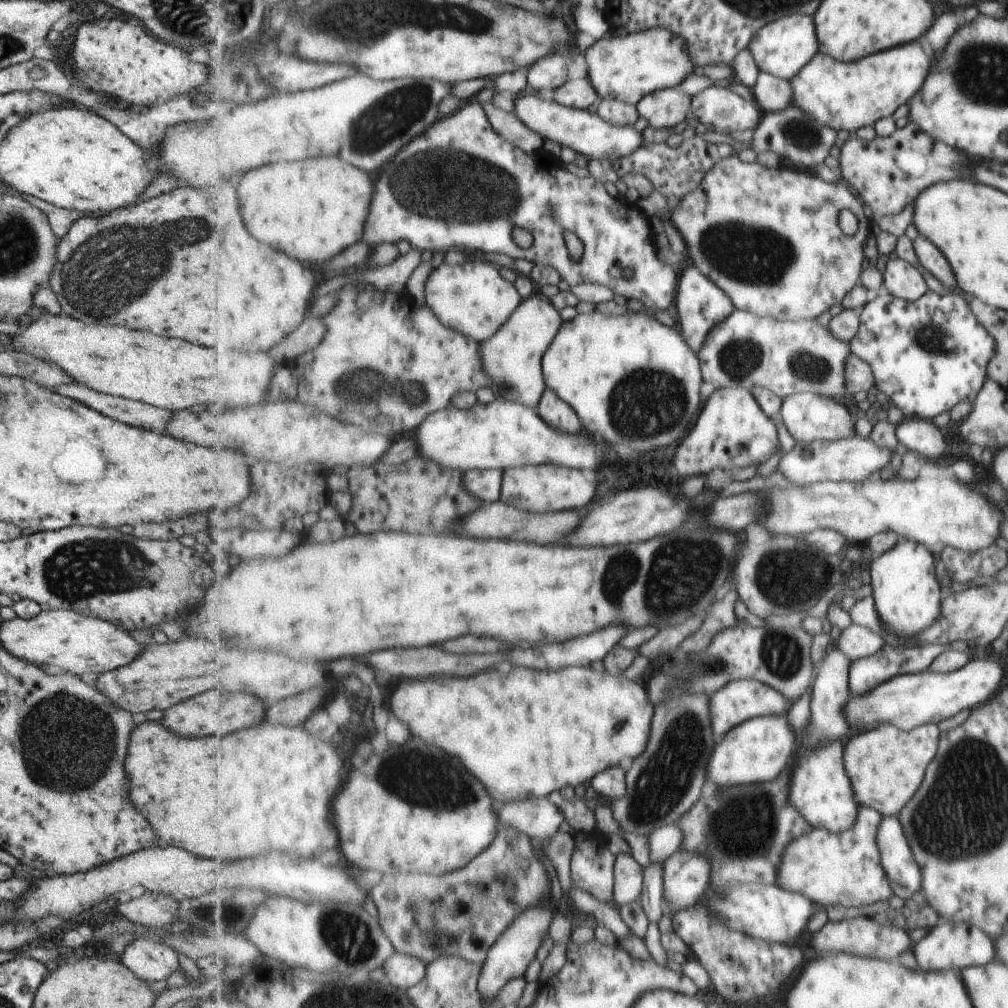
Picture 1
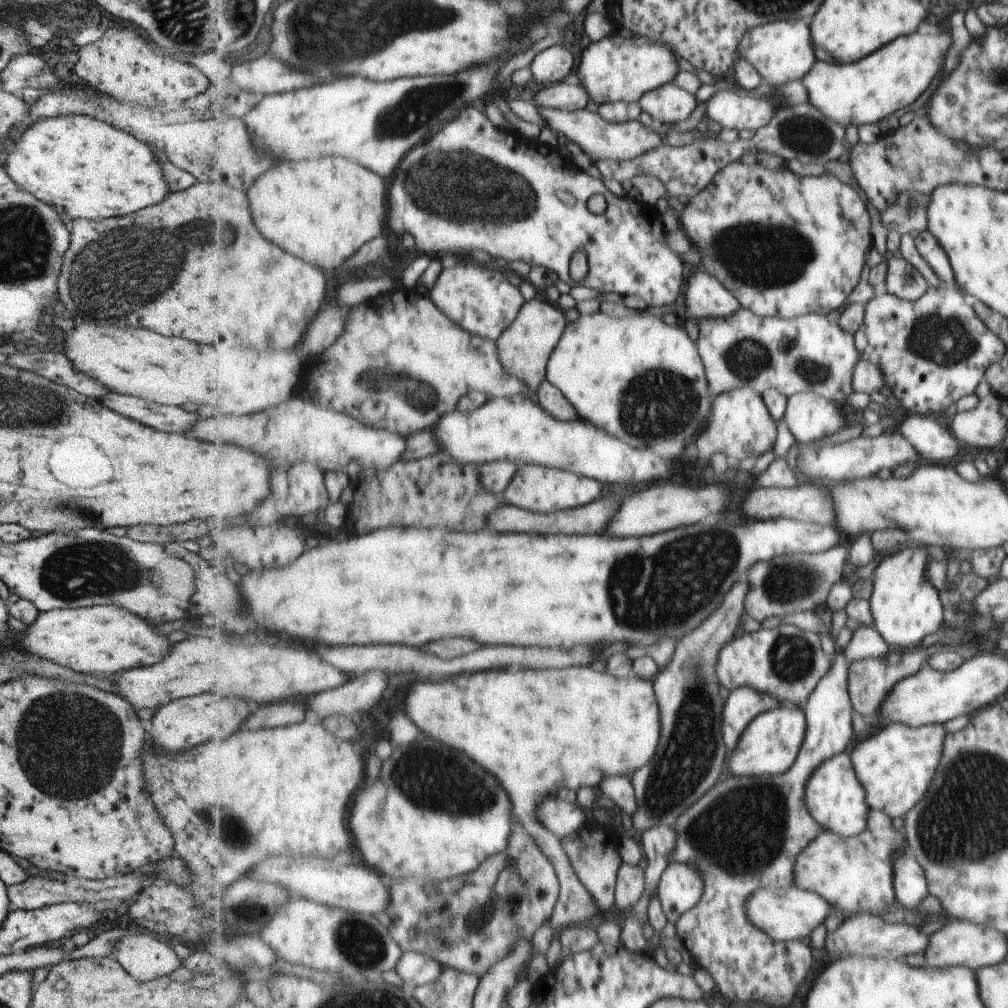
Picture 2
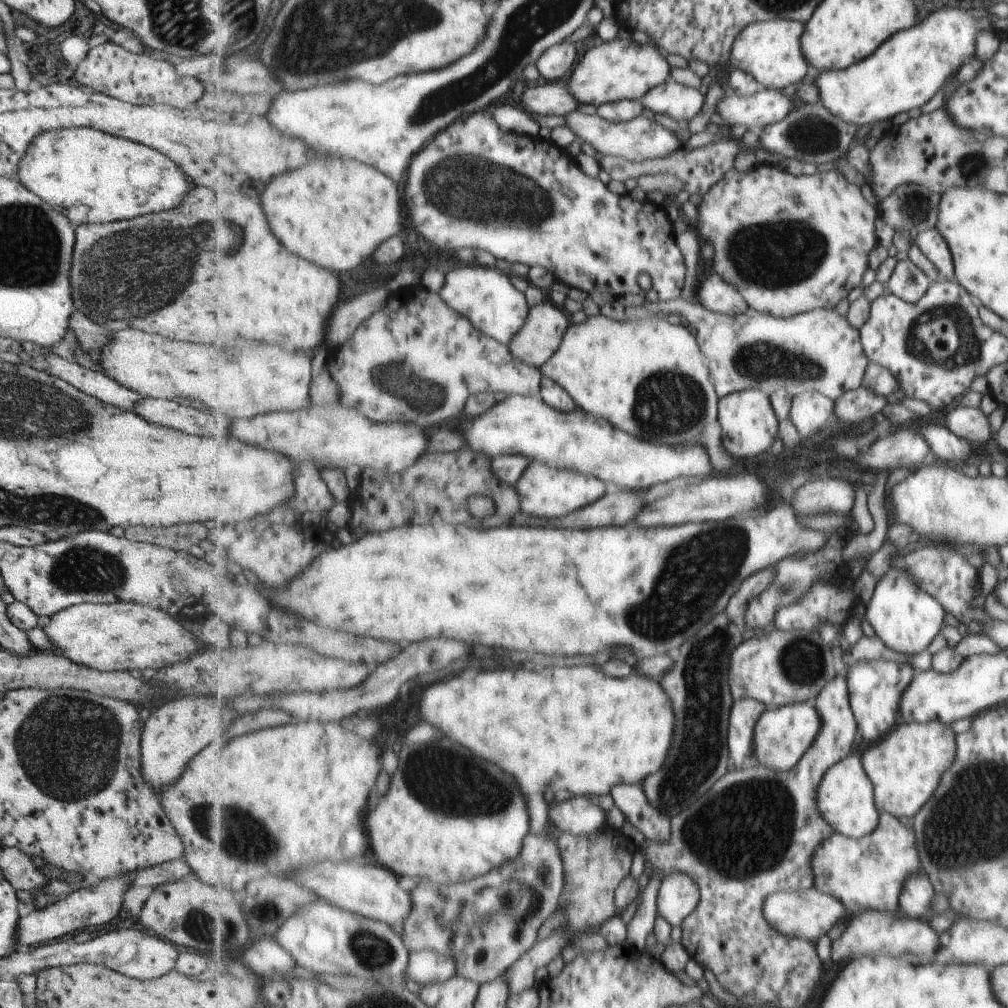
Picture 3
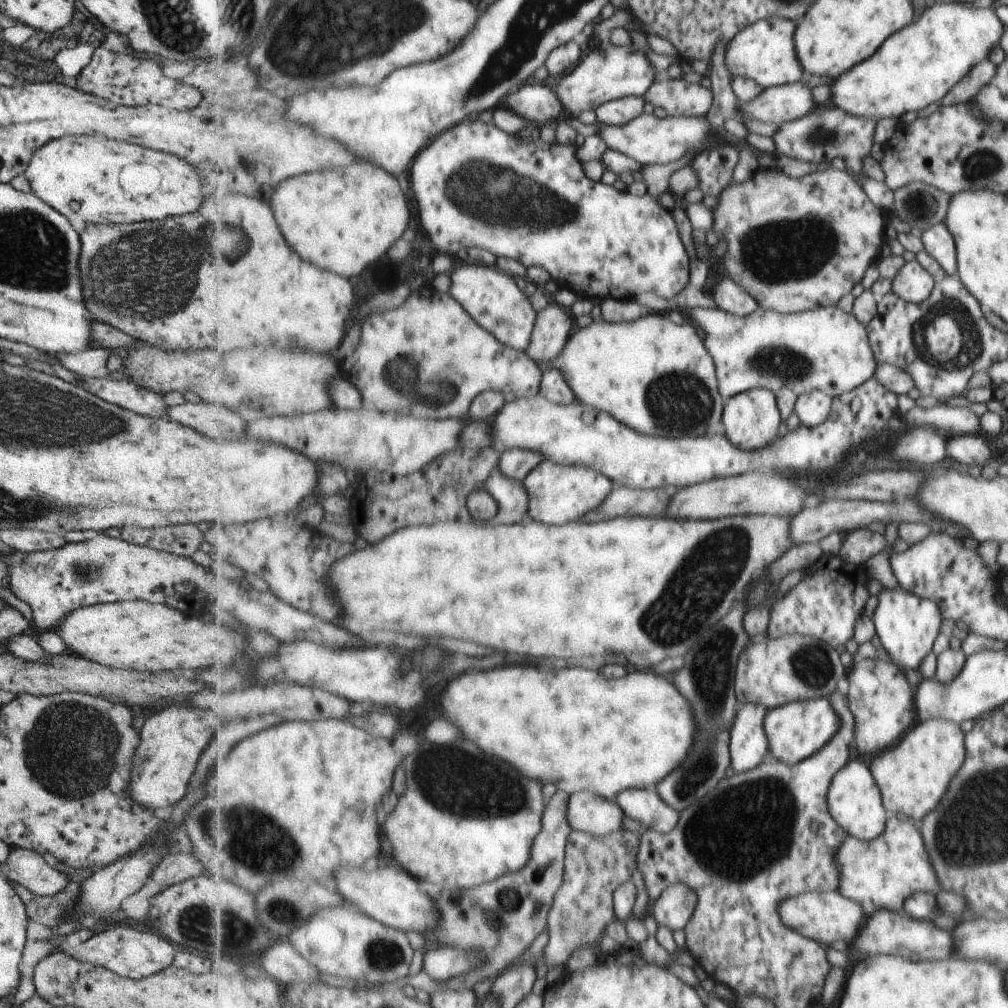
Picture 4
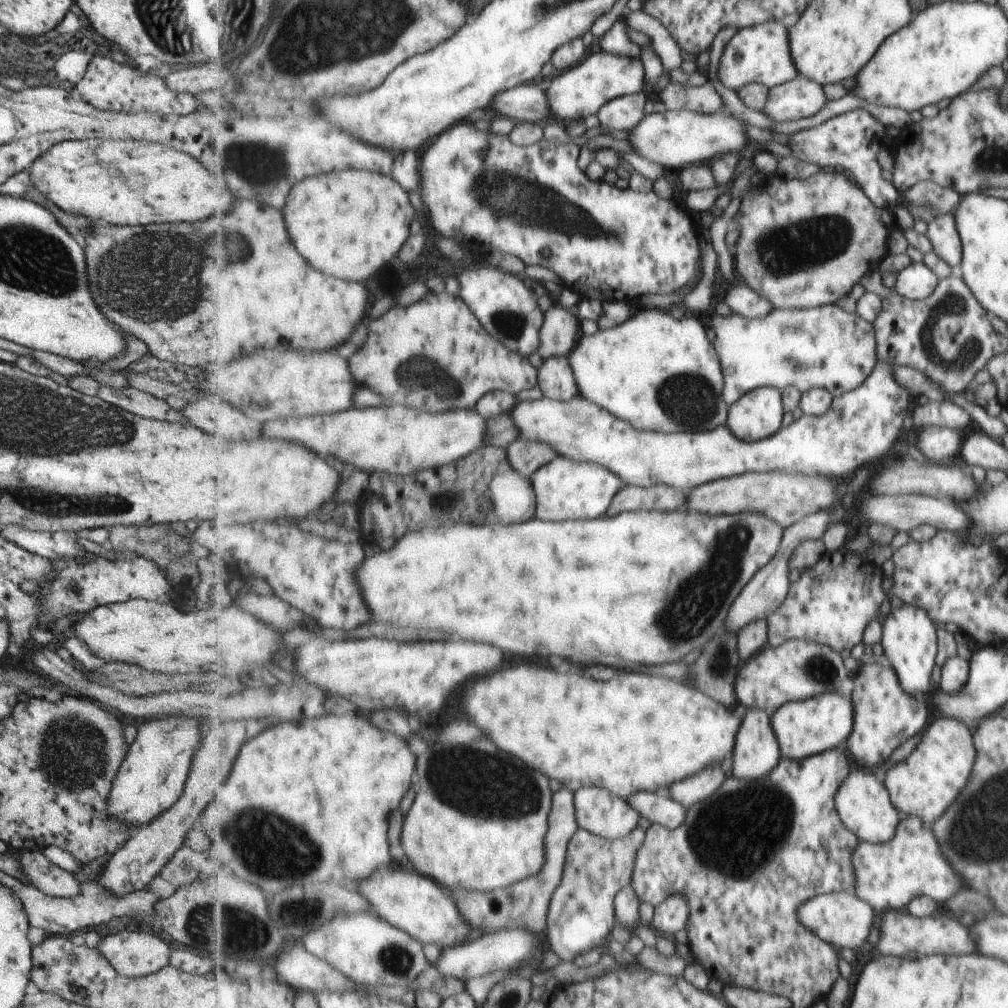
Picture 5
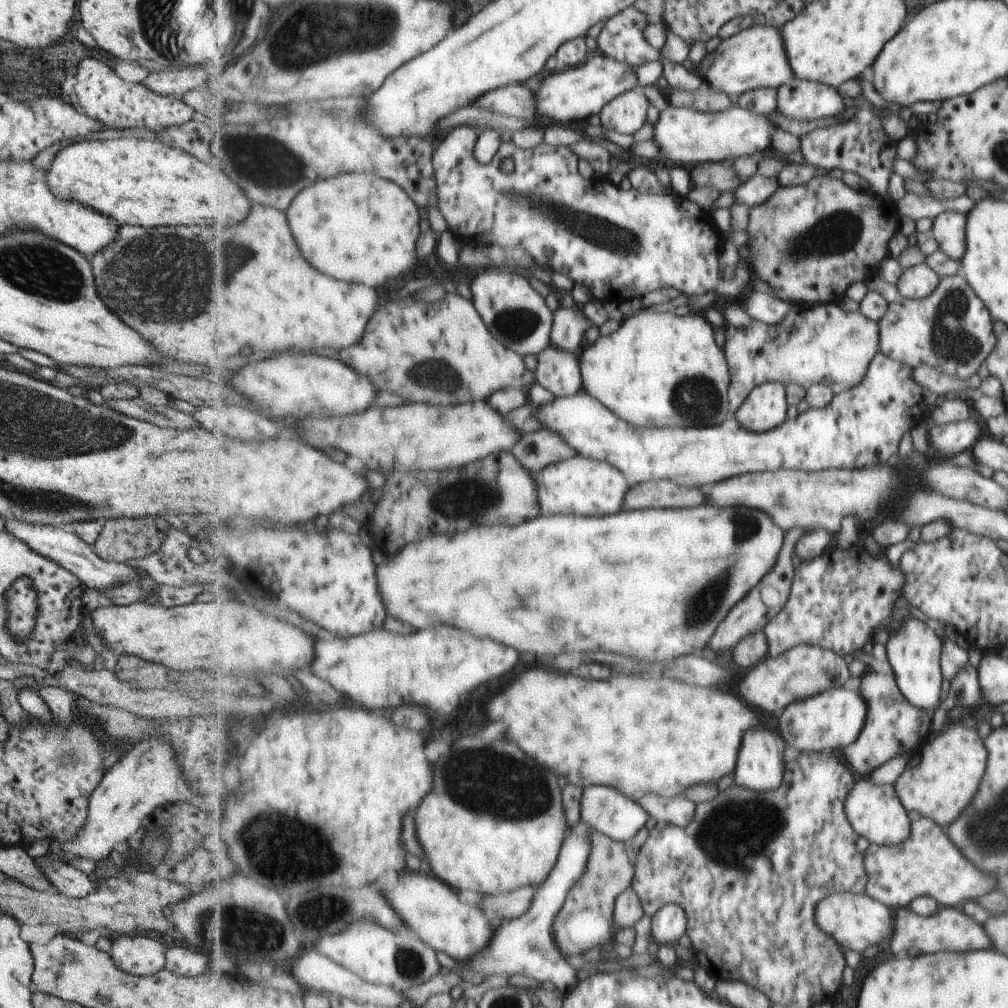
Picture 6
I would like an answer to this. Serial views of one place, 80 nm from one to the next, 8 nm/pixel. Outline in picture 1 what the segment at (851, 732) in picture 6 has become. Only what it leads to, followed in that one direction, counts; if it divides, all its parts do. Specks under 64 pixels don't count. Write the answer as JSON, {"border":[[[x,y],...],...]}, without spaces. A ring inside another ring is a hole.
{"border":[[[786,713],[744,722],[714,746],[708,762],[707,784],[714,783],[725,789],[771,782],[790,766],[795,748],[795,736],[787,724]]]}

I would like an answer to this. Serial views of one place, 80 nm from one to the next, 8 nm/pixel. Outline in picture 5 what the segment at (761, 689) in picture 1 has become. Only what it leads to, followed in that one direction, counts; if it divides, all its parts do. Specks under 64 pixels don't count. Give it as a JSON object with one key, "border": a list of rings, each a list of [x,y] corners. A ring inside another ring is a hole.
{"border":[[[744,708],[743,725],[736,736],[735,752],[733,752],[733,776],[741,780],[755,781],[766,777],[779,764],[781,758],[780,744],[771,724],[771,716],[761,709]]]}

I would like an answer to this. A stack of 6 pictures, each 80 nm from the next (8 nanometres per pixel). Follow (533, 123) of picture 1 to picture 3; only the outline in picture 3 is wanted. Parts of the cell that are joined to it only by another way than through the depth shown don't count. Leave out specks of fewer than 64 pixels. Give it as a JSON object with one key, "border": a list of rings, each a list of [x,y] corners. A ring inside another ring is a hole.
{"border":[[[574,110],[564,116],[566,127],[579,137],[583,142],[588,142],[596,150],[597,159],[603,157],[621,157],[636,163],[652,161],[654,158],[670,157],[671,153],[679,152],[684,145],[679,142],[674,131],[663,128],[654,120],[638,116],[624,123],[614,123],[605,120],[598,113],[585,114],[581,110]]]}

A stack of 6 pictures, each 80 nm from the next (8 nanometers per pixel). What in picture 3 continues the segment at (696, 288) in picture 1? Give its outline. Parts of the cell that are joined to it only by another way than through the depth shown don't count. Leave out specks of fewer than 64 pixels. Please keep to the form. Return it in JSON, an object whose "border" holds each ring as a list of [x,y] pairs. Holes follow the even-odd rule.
{"border":[[[717,274],[705,278],[705,282],[699,288],[697,302],[707,310],[733,316],[743,314],[750,308],[750,304],[745,302],[745,298],[737,289]]]}

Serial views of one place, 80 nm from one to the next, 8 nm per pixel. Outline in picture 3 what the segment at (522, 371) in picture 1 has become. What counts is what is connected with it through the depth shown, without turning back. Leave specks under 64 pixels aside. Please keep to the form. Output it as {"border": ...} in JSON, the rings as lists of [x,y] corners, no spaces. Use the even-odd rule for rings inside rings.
{"border":[[[551,300],[530,306],[524,328],[509,344],[512,354],[539,369],[560,349],[569,328],[569,315]]]}

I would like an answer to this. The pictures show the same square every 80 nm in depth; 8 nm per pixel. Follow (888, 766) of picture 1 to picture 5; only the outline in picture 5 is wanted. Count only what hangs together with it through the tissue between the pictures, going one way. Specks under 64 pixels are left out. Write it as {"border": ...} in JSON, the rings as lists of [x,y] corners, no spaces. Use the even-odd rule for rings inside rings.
{"border":[[[951,717],[931,718],[928,728],[923,729],[918,744],[901,762],[889,766],[880,780],[887,788],[889,798],[897,812],[901,810],[909,817],[920,818],[923,824],[931,826],[941,813],[956,800],[964,788],[971,765],[973,745],[971,734],[965,724]]]}

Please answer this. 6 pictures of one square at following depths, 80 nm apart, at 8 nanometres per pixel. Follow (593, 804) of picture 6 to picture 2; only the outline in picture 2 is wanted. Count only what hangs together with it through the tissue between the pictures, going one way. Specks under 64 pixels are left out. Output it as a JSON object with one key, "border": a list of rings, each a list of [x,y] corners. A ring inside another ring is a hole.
{"border":[[[556,796],[547,797],[541,804],[541,810],[536,810],[536,815],[560,839],[579,834],[588,822],[577,803],[567,803]]]}

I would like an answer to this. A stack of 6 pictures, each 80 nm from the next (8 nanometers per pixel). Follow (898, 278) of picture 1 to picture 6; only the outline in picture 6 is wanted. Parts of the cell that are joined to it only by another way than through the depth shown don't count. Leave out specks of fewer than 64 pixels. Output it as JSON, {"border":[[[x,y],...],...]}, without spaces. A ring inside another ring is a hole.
{"border":[[[923,262],[902,269],[895,285],[899,296],[917,300],[928,297],[940,279],[932,267]]]}

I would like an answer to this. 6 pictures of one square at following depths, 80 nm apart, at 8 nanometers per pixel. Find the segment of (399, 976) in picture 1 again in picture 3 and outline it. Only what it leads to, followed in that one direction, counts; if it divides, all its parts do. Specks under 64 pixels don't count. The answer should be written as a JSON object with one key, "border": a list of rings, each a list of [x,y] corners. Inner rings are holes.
{"border":[[[432,950],[410,951],[405,979],[420,986],[445,982],[457,975],[457,962],[449,955]]]}

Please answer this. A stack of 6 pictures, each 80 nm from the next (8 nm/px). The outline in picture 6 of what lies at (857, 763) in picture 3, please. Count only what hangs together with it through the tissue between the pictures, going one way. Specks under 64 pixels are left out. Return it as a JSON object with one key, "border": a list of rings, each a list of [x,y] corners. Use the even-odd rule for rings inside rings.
{"border":[[[863,776],[855,781],[850,793],[847,794],[846,813],[857,834],[877,846],[895,846],[908,837],[911,830],[907,812],[901,806],[900,799],[896,797],[893,786],[873,784],[869,776]]]}

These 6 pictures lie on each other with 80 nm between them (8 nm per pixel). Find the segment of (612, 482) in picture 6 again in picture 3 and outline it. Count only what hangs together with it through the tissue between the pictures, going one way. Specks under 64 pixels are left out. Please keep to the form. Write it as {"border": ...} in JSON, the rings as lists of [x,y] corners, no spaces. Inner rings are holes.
{"border":[[[531,462],[515,486],[520,496],[521,510],[541,518],[559,518],[571,514],[573,510],[591,505],[607,494],[605,481],[595,475],[584,475],[579,471],[552,467],[540,462]]]}

